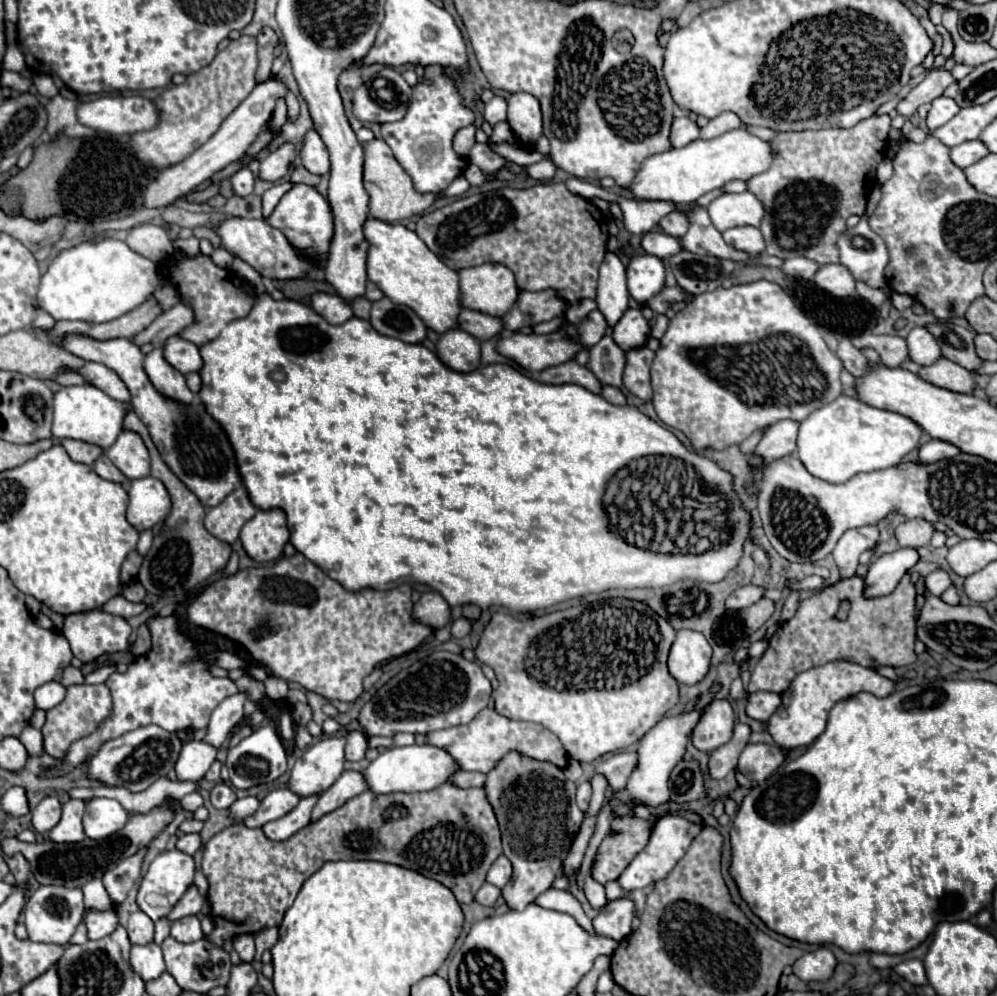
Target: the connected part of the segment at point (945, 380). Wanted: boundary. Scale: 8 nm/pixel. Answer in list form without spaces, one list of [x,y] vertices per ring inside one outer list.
[[[938,359],[938,363],[932,363],[930,367],[922,367],[918,373],[924,381],[958,393],[972,393],[976,389],[974,375],[966,371],[964,367],[958,367],[956,363],[948,359]]]

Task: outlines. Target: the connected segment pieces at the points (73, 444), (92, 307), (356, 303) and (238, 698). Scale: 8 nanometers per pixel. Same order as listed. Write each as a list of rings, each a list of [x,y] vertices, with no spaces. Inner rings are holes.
[[[62,439],[58,441],[70,455],[72,461],[76,463],[84,463],[84,465],[94,465],[94,461],[104,453],[102,447],[98,445],[90,445],[84,441],[74,441],[74,439]]]
[[[120,239],[84,241],[76,247],[62,249],[42,275],[38,289],[38,307],[46,309],[56,321],[82,319],[90,323],[106,323],[130,313],[152,297],[160,283],[158,263],[132,251]]]
[[[358,297],[358,299],[352,301],[354,315],[360,317],[360,319],[368,319],[370,317],[370,307],[372,307],[372,303],[366,297]]]
[[[238,691],[232,697],[226,697],[212,713],[210,723],[208,723],[208,733],[204,737],[206,743],[220,747],[226,741],[226,735],[230,733],[230,729],[242,719],[244,715],[244,703],[248,699],[246,691]]]

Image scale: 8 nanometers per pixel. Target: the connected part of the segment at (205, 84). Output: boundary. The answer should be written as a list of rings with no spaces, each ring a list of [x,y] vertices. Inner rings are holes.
[[[242,35],[236,41],[220,51],[214,61],[200,71],[186,77],[186,83],[174,85],[166,89],[162,95],[154,99],[156,107],[160,109],[160,123],[158,127],[142,133],[134,133],[130,137],[130,145],[140,161],[148,161],[156,169],[170,167],[192,155],[218,127],[222,121],[240,105],[242,99],[250,95],[256,87],[256,69],[258,69],[258,45],[256,37]]]

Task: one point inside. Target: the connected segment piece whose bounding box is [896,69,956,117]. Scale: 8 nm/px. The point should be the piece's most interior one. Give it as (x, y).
(933, 86)

